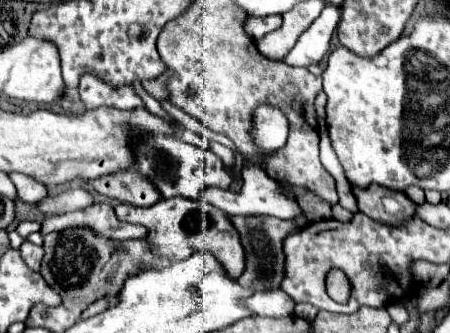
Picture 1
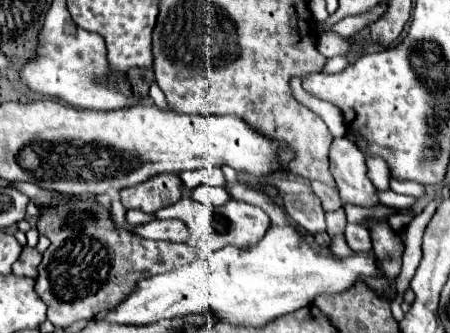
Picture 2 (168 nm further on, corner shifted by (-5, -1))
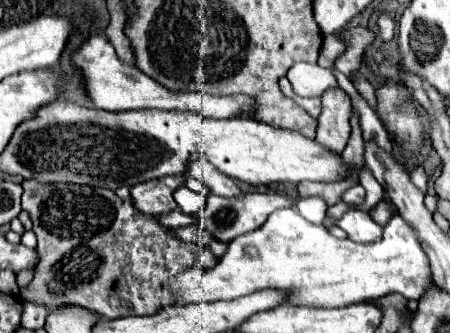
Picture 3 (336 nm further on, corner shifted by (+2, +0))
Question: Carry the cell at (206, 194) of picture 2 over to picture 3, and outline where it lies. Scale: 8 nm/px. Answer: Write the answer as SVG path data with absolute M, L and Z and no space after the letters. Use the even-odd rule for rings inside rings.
M182 186L182 188L174 194L174 198L176 198L176 202L178 202L178 206L180 206L180 210L182 210L184 214L198 216L198 214L206 208L206 198L200 196L200 194L196 194L196 192L192 192L192 190L186 188L186 186Z

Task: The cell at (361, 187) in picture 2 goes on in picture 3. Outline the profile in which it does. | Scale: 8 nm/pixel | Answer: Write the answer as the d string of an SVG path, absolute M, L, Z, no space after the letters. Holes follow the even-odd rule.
M330 88L322 96L322 112L318 116L316 140L338 154L344 150L350 136L350 96L342 88Z

